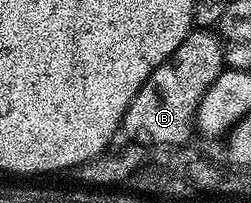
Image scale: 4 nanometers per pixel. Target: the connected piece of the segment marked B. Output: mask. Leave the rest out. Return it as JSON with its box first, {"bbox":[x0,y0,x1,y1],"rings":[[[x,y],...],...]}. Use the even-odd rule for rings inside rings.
{"bbox":[122,30,226,146],"rings":[[[193,30],[187,38],[146,78],[142,90],[134,94],[134,102],[124,115],[122,125],[123,135],[128,135],[129,141],[149,146],[175,144],[184,146],[194,136],[196,112],[200,109],[202,98],[210,86],[226,71],[224,62],[225,41],[212,30]]]}

